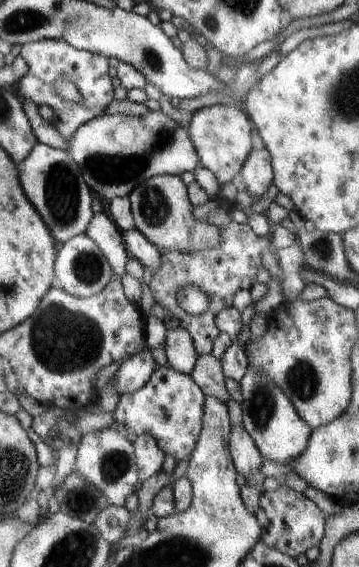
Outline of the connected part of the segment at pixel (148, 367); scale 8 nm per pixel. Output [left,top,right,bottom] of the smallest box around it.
[115,350,158,396]

